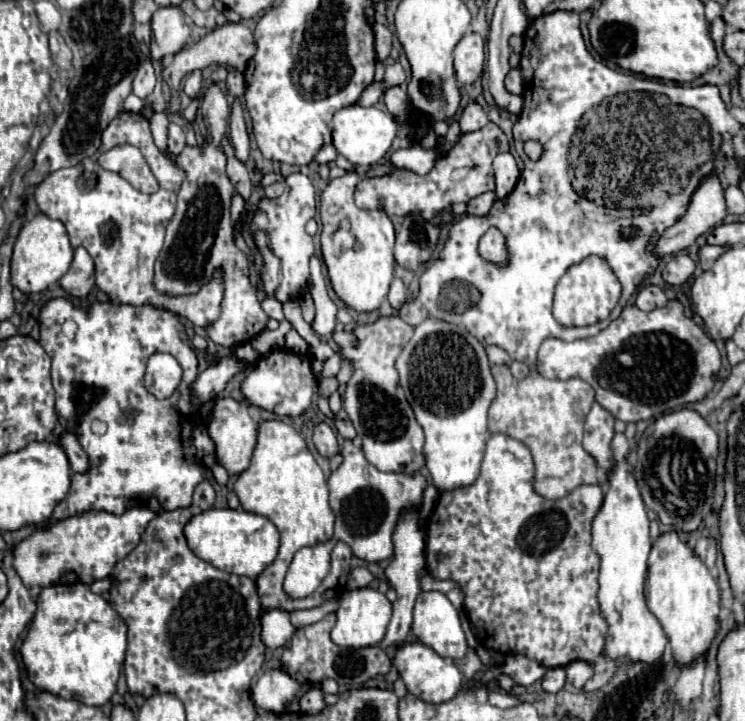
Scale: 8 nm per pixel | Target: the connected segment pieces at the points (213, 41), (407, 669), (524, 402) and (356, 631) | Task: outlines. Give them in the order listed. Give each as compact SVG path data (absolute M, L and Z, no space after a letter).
M226 23L224 27L216 27L212 33L208 33L204 39L200 39L196 45L182 49L180 53L174 55L174 61L170 65L166 65L162 69L162 79L168 83L170 91L176 93L180 89L180 81L186 73L194 71L194 69L206 69L214 63L222 63L222 65L232 65L238 71L246 69L246 63L252 59L256 51L256 39L254 39L254 31L248 29L242 23Z
M416 641L416 643L402 643L402 645L394 647L394 659L392 661L394 661L394 667L398 669L400 679L404 681L406 689L412 695L420 697L422 701L426 701L426 703L450 701L460 691L462 679L460 679L460 671L454 665L454 661L442 659L434 649L426 647L420 641Z
M494 365L492 375L498 395L490 405L488 429L490 433L504 431L528 445L536 465L534 491L546 499L560 499L578 485L598 483L596 461L582 449L584 419L594 403L594 389L580 379L554 381L542 377L538 371L516 379L510 369L502 365Z
M364 587L356 591L344 591L344 595L340 597L340 607L336 611L338 621L332 629L332 641L340 647L354 647L354 649L380 645L386 635L390 615L392 615L392 603L378 589Z

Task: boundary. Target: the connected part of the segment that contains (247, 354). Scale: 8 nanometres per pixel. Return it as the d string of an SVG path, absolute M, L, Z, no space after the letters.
M250 343L238 345L238 347L234 349L234 353L236 353L238 359L246 359L246 361L250 361L250 363L254 363L254 361L260 357L260 353L258 353Z

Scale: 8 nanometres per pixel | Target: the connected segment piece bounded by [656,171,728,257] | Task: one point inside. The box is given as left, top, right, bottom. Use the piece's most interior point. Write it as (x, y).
(707, 208)

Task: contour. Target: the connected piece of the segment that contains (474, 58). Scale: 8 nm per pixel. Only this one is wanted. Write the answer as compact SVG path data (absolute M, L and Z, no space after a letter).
M466 33L454 49L454 69L460 85L470 85L482 77L484 39L478 33Z

